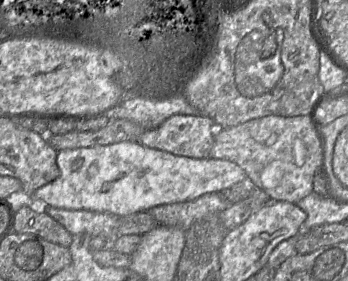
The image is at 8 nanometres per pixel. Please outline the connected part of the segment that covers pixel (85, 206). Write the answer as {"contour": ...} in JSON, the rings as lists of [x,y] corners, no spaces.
{"contour":[[[138,142],[61,150],[57,152],[56,163],[60,175],[37,189],[34,198],[54,208],[111,213],[119,217],[220,193],[247,180],[244,170],[229,160],[177,156]]]}

